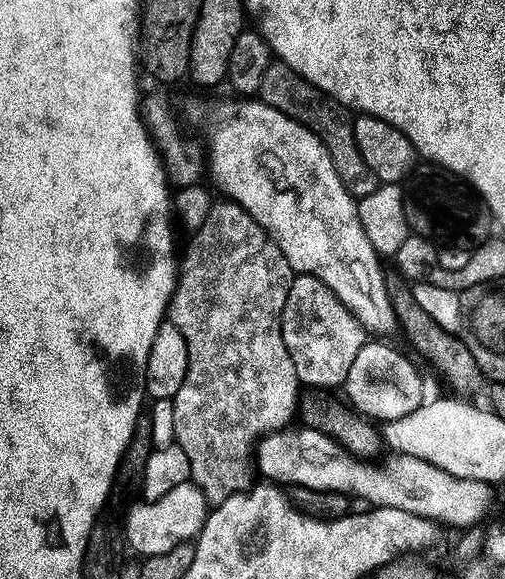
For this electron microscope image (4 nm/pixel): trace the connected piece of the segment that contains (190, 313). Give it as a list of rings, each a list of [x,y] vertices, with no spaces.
[[[228,199],[214,200],[209,206],[209,214],[205,217],[200,229],[192,234],[189,241],[189,250],[179,261],[177,274],[177,286],[173,297],[169,300],[167,320],[175,327],[179,327],[179,335],[183,335],[183,343],[187,343],[187,375],[183,387],[173,396],[173,414],[175,415],[175,427],[173,436],[175,444],[186,453],[189,464],[189,475],[194,485],[198,485],[203,491],[205,500],[210,506],[217,505],[220,501],[226,501],[231,495],[242,493],[250,488],[249,476],[254,476],[255,469],[251,464],[251,454],[260,438],[268,437],[270,433],[280,433],[282,429],[290,428],[293,412],[297,409],[297,389],[299,382],[295,375],[295,363],[291,363],[291,355],[287,355],[287,347],[283,343],[283,331],[281,330],[281,316],[283,307],[287,303],[287,291],[291,280],[291,270],[287,259],[279,251],[279,247],[273,242],[272,237],[262,229],[260,223],[245,210],[242,205]]]

